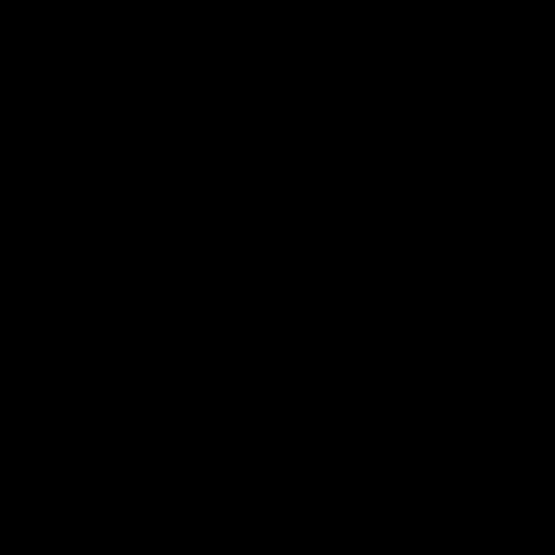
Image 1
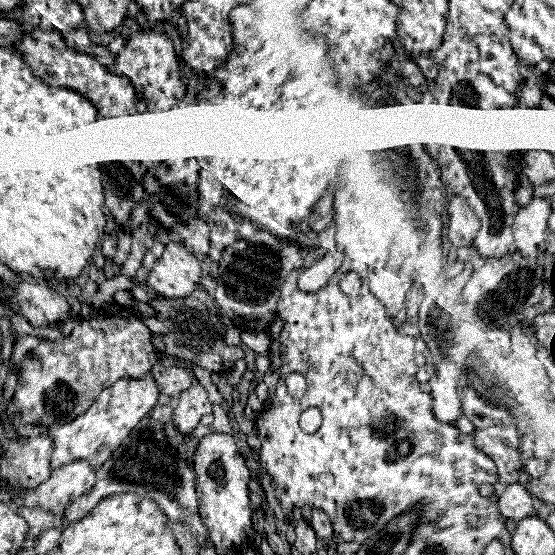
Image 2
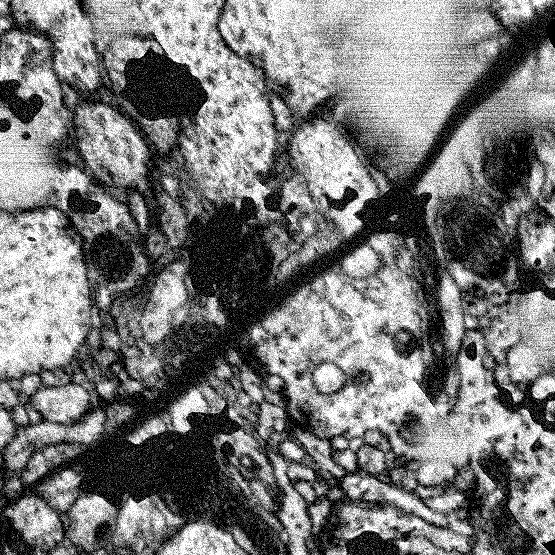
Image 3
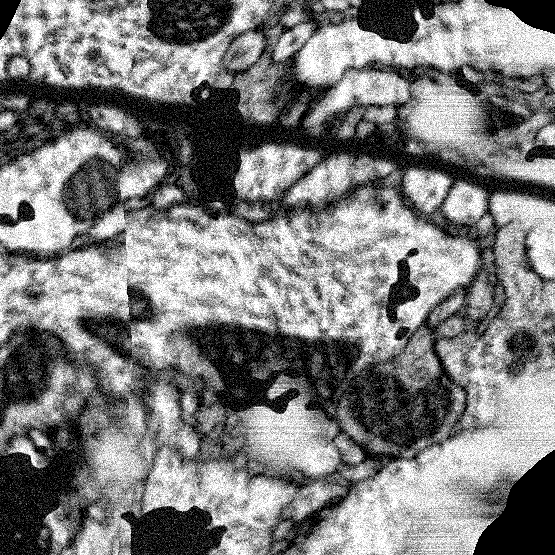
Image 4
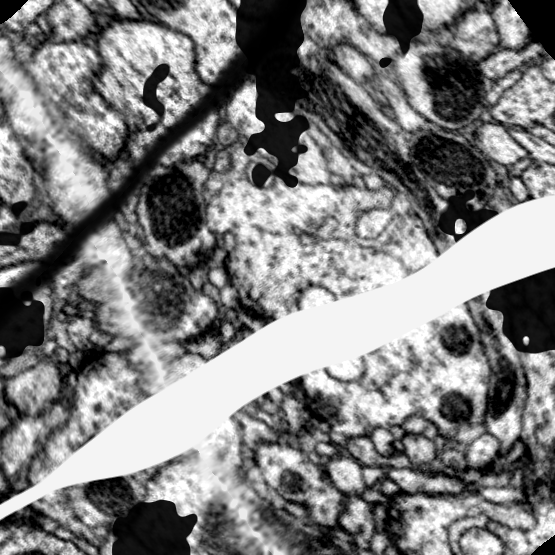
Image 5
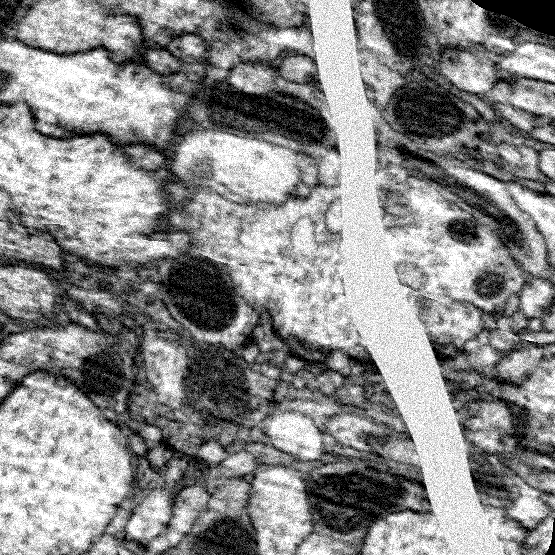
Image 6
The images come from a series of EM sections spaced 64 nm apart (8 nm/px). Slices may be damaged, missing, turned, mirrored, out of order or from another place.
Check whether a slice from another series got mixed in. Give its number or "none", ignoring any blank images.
4

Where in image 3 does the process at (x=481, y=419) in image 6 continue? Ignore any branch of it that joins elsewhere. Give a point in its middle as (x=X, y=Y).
(x=320, y=512)

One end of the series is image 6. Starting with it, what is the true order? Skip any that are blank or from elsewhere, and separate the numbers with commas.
6, 3, 5, 2

